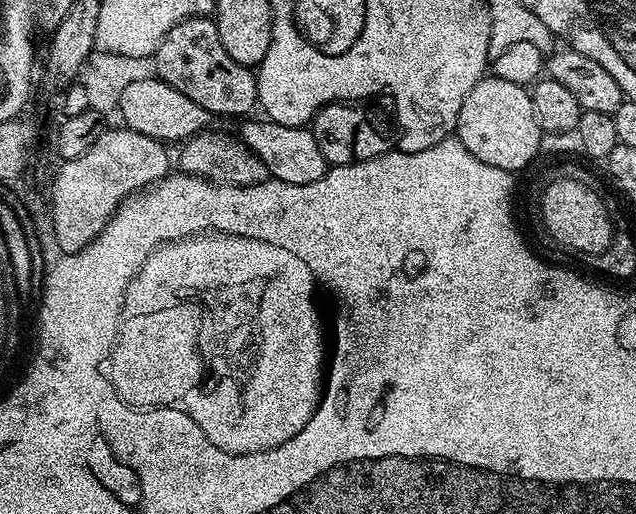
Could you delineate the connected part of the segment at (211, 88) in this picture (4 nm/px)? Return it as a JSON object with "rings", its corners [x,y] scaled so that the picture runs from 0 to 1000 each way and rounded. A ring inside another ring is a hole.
{"rings":[[[299,31],[277,51],[270,51],[258,82],[252,82],[252,89],[242,99],[239,123],[248,138],[244,140],[247,154],[283,175],[283,183],[296,183],[296,191],[302,191],[308,206],[321,206],[321,214],[329,218],[332,228],[381,226],[379,230],[387,230],[398,220],[393,216],[401,216],[406,200],[404,146],[388,126],[371,121],[371,113],[363,113],[358,97],[352,97],[352,82],[346,82],[346,58],[336,49],[330,31]]]}

